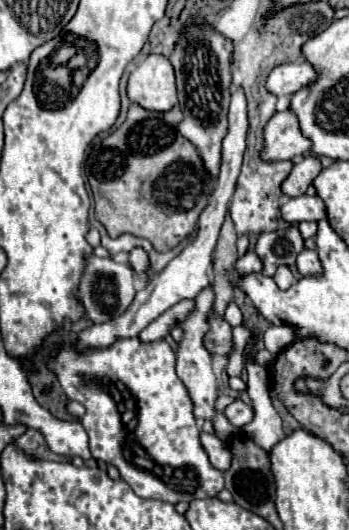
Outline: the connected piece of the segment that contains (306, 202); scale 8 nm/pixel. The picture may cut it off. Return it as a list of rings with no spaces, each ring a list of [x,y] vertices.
[[[297,196],[297,198],[289,198],[283,206],[281,206],[281,218],[289,224],[299,224],[299,222],[317,222],[321,218],[325,218],[325,208],[323,208],[323,200],[319,196]]]

